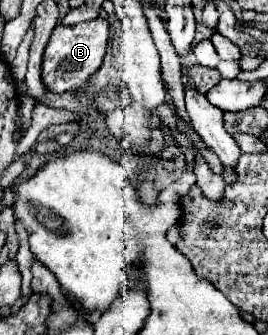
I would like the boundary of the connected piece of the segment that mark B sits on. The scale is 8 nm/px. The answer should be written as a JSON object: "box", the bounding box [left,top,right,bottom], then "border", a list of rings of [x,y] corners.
{"box":[42,19,108,95],"border":[[[92,19],[84,21],[80,25],[64,27],[56,25],[54,33],[46,45],[44,51],[44,63],[42,63],[42,75],[44,83],[52,93],[76,93],[84,95],[84,89],[88,85],[88,79],[98,71],[102,65],[104,53],[106,53],[106,43],[108,43],[108,21],[106,19]]]}

